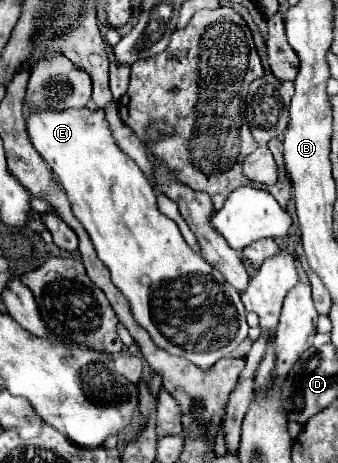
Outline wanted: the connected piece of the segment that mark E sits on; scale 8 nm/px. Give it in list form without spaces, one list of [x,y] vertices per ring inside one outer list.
[[[72,108],[72,110],[38,110],[26,120],[28,134],[34,148],[46,160],[62,184],[72,212],[86,228],[98,258],[108,266],[114,286],[128,298],[134,320],[146,328],[158,348],[182,358],[192,358],[202,370],[212,368],[248,336],[246,308],[236,288],[226,284],[224,276],[216,272],[198,252],[194,252],[182,238],[174,220],[158,210],[156,192],[146,180],[136,162],[126,156],[114,142],[104,112],[100,108]]]

